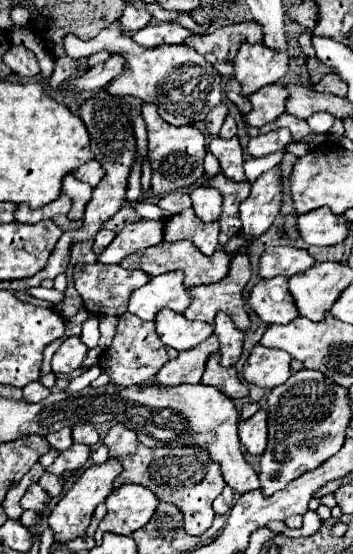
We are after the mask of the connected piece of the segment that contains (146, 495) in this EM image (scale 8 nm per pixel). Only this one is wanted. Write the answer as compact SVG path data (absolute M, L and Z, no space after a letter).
M123 485L107 497L107 515L99 523L101 533L131 535L153 517L159 499L143 485Z

